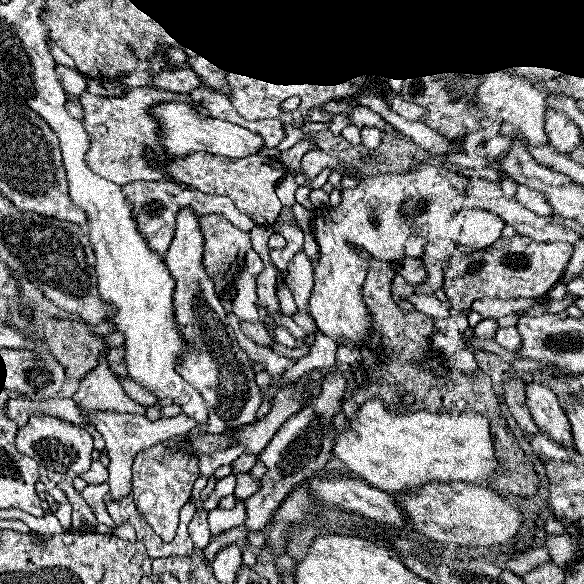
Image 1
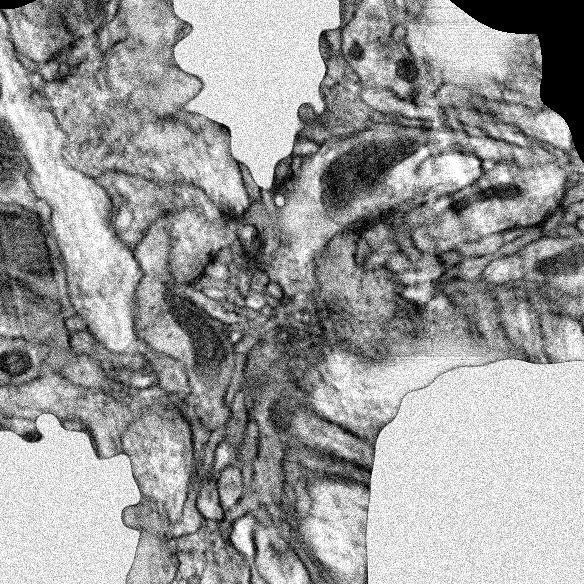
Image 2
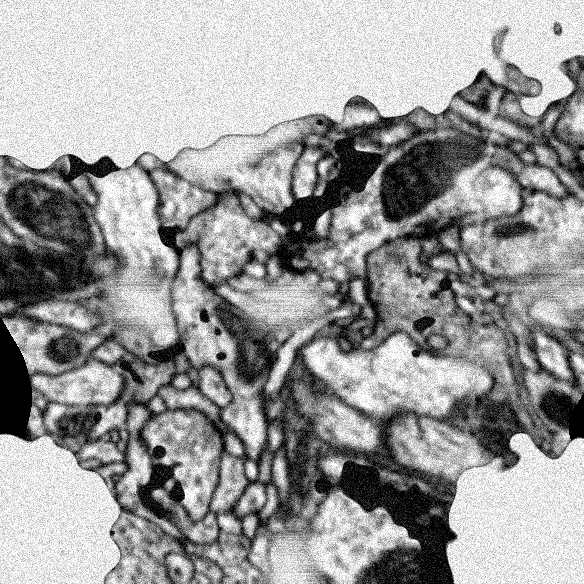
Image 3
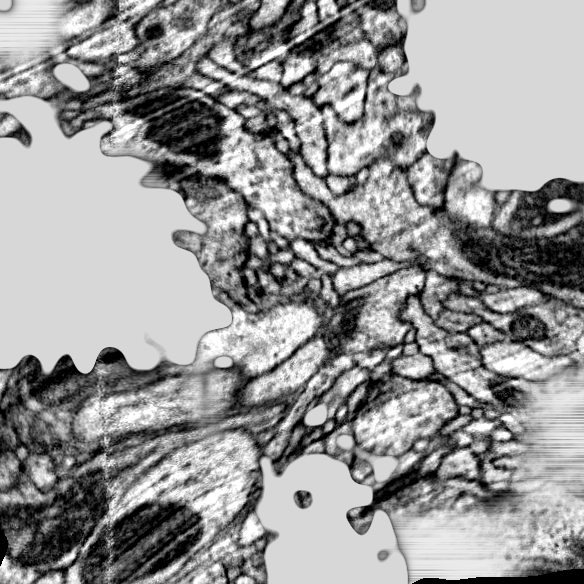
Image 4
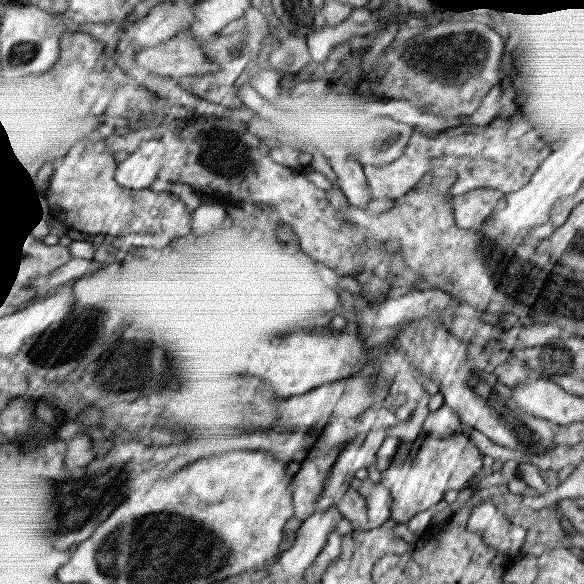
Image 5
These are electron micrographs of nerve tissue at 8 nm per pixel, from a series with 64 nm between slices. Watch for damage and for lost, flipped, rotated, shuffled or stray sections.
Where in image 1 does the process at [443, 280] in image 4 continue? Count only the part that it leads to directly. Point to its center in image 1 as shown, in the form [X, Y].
[10, 56]

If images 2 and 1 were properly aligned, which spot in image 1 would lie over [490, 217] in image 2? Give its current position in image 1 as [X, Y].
[500, 283]

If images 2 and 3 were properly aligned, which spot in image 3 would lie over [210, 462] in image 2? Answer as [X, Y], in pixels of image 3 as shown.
[237, 476]

